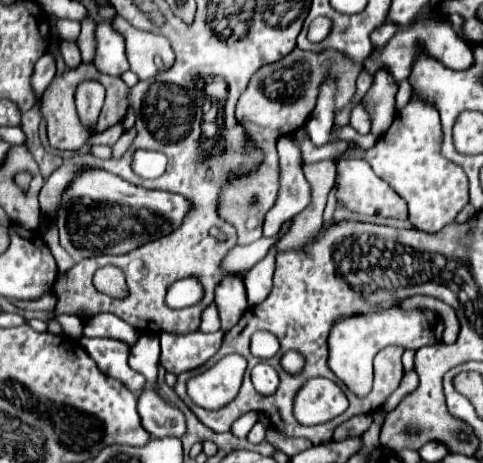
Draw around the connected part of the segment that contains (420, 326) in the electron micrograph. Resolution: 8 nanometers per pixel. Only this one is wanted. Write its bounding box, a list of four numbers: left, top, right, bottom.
[329,306,443,396]

